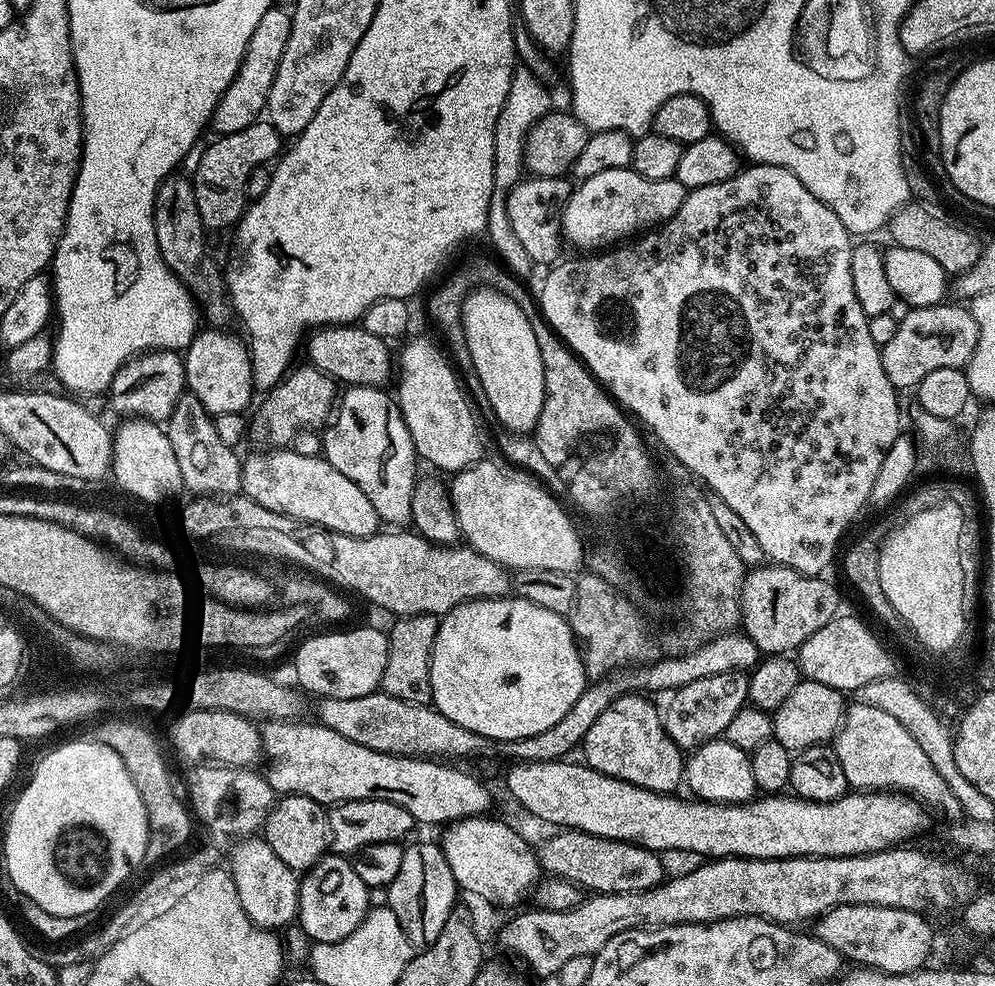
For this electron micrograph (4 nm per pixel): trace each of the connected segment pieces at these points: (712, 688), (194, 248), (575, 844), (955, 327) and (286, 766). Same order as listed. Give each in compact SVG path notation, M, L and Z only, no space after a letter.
M743 671L714 674L690 682L673 691L668 709L663 709L664 728L670 739L681 750L693 750L702 747L708 740L723 737L726 726L749 703L748 679Z
M173 174L160 181L152 211L154 238L158 242L158 250L166 266L191 292L203 319L205 316L212 323L209 325L213 329L220 330L234 320L232 305L226 291L221 265L216 265L210 257L204 256L206 229L202 222L202 214L198 214L198 198L194 198L191 179L187 175L180 175Z
M556 830L549 840L544 840L535 849L541 869L549 877L569 880L581 890L592 894L622 894L623 892L645 892L664 883L664 864L657 853L639 844L628 844L624 840L607 840L589 832Z
M956 302L948 303L905 311L905 316L899 317L894 338L881 347L882 370L886 370L886 378L890 378L897 390L915 389L926 374L942 370L942 366L964 368L970 362L979 342L978 323L967 307Z
M270 720L260 728L262 752L266 760L268 756L268 785L273 793L305 796L325 806L341 804L347 800L394 802L394 806L410 810L413 821L420 823L421 820L424 824L440 824L439 826L447 826L453 820L465 820L467 816L482 816L489 811L492 796L488 793L487 786L478 777L463 772L460 769L463 767L453 766L448 762L437 762L432 758L395 756L370 750L366 746L358 746L358 742L350 742L350 738L342 738L338 730L330 730L325 724L304 723L294 720Z

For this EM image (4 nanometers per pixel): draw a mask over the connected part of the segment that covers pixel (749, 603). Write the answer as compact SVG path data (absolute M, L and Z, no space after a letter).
M775 562L761 567L759 570L749 571L745 575L744 585L740 591L742 630L745 635L756 643L761 653L795 653L816 630L826 626L828 622L838 615L841 611L840 592L830 581L820 579L824 578L819 575L806 576L803 572L796 572L793 568L785 568L783 564Z

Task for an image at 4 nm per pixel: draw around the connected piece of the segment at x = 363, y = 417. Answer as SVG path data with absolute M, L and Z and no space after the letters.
M358 384L345 387L339 393L334 415L322 432L322 455L330 462L330 466L334 466L334 470L346 474L346 478L350 478L350 482L354 482L354 486L358 486L358 490L370 498L370 506L374 506L385 525L404 526L412 519L412 495L418 483L418 471L408 460L400 460L396 464L396 456L415 457L416 447L400 413L399 403L384 391L380 386L371 388Z

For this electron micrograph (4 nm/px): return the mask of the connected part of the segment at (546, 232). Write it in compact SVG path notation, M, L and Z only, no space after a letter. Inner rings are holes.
M564 176L522 178L506 196L506 214L510 218L510 226L514 226L515 236L537 266L552 266L561 259L564 207L573 189L573 185L566 181Z

